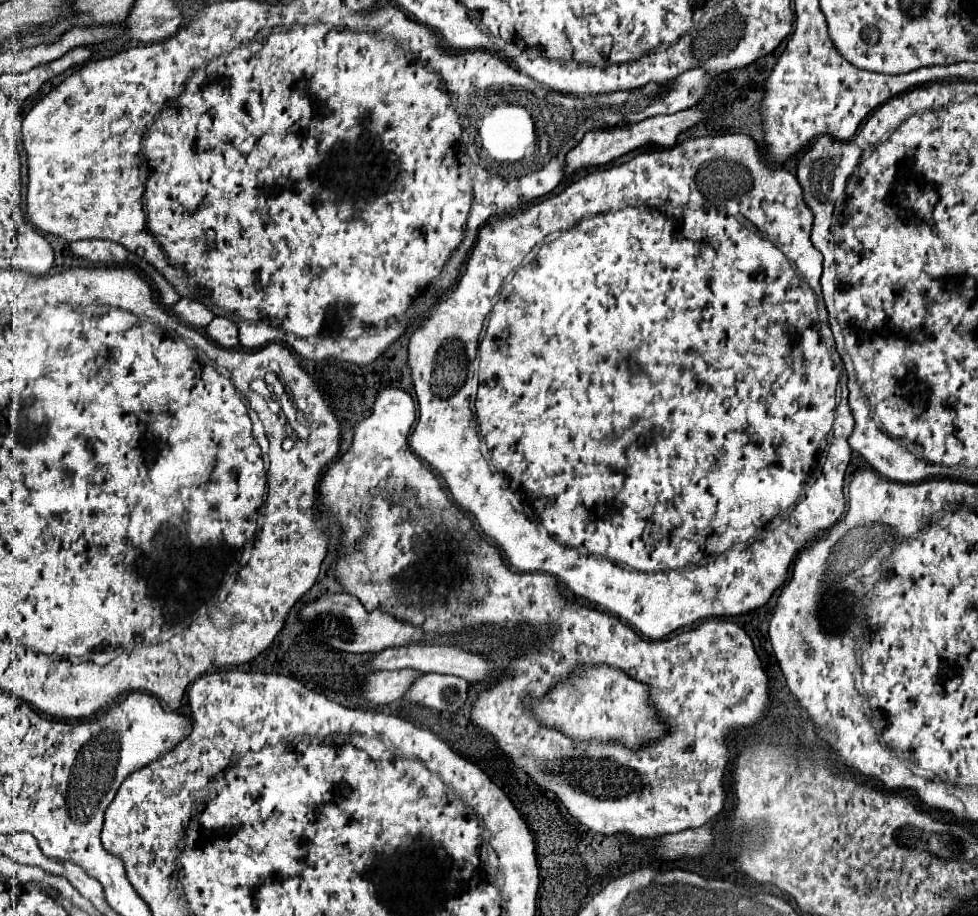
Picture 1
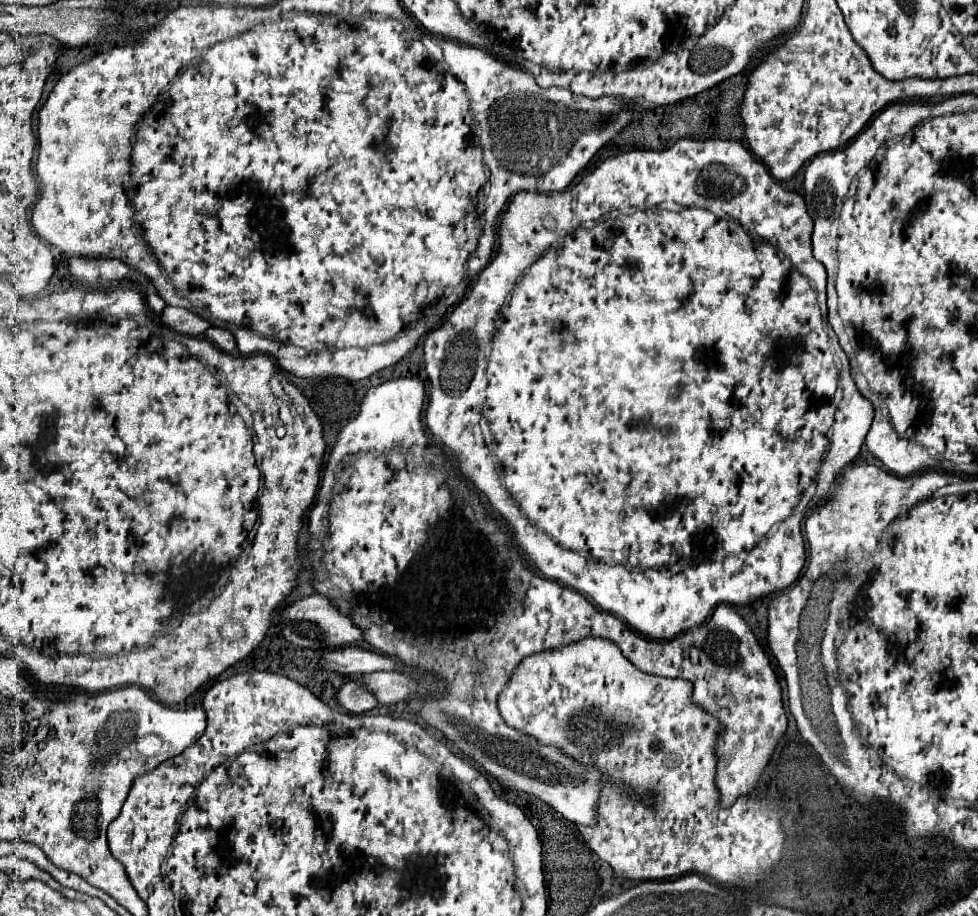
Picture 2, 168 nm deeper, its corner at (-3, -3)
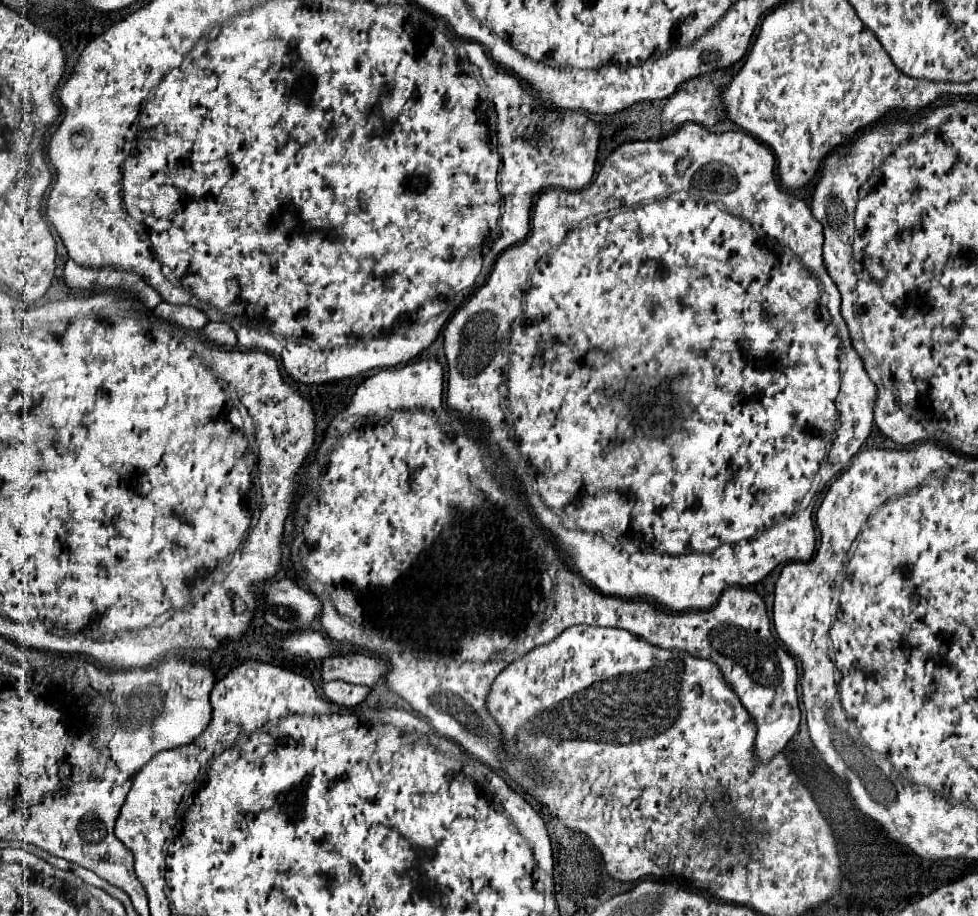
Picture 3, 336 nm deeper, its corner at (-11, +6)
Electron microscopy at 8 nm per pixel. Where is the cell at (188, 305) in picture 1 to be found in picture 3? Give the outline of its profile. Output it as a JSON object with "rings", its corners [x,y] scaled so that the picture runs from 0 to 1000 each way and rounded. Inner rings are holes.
{"rings":[[[164,331],[157,342],[170,350],[176,350],[184,357],[190,357],[190,359],[200,359],[204,361],[213,348],[207,340],[202,340],[200,335],[192,335],[192,333],[174,333],[174,331]]]}

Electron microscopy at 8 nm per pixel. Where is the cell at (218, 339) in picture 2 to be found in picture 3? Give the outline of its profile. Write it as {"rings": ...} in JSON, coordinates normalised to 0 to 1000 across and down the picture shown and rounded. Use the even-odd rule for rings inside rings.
{"rings":[[[211,353],[207,359],[209,370],[225,377],[225,379],[241,379],[241,364],[231,353]]]}

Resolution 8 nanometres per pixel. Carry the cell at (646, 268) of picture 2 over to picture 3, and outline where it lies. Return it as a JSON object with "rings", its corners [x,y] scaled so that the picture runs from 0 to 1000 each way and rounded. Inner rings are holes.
{"rings":[[[699,134],[691,145],[683,147],[679,152],[673,152],[673,154],[644,154],[640,158],[634,158],[632,163],[628,163],[620,171],[620,176],[618,176],[611,193],[601,204],[597,204],[597,206],[593,206],[589,211],[587,209],[579,209],[579,206],[558,206],[550,215],[548,226],[546,226],[546,237],[544,237],[544,250],[542,250],[540,259],[534,265],[530,265],[526,270],[519,270],[509,281],[509,285],[507,285],[507,289],[505,289],[499,307],[487,318],[487,322],[481,324],[481,329],[474,335],[470,335],[464,342],[464,346],[454,357],[454,383],[456,383],[456,392],[458,392],[458,444],[464,451],[468,451],[472,455],[479,455],[485,462],[491,462],[495,468],[499,468],[499,481],[501,481],[501,486],[505,484],[505,486],[511,488],[511,492],[515,492],[517,501],[521,503],[522,513],[530,522],[533,532],[535,529],[535,536],[539,544],[542,545],[542,549],[544,549],[550,567],[554,569],[554,573],[564,580],[564,584],[569,586],[575,604],[579,604],[579,608],[583,608],[583,612],[589,619],[589,623],[599,634],[603,634],[609,643],[613,643],[618,650],[640,652],[640,654],[650,654],[650,652],[652,654],[663,654],[667,658],[673,658],[673,663],[679,660],[677,665],[683,665],[687,669],[691,669],[691,667],[716,667],[716,665],[726,665],[734,656],[734,652],[738,650],[738,645],[742,641],[748,641],[748,639],[755,639],[755,641],[771,639],[771,636],[779,634],[793,617],[798,617],[802,612],[826,612],[832,606],[832,599],[834,599],[834,580],[832,580],[832,573],[830,573],[832,571],[830,569],[830,556],[832,556],[836,539],[855,519],[859,519],[869,508],[869,501],[877,495],[877,490],[881,488],[881,484],[885,481],[885,477],[892,471],[892,462],[894,462],[894,457],[892,457],[892,442],[894,442],[894,436],[896,436],[896,420],[890,416],[879,388],[871,379],[867,357],[865,357],[865,353],[863,353],[863,348],[859,344],[859,320],[857,320],[857,313],[853,311],[853,307],[849,305],[849,300],[845,298],[845,291],[843,291],[843,285],[840,285],[840,263],[843,263],[843,259],[840,259],[840,246],[838,246],[838,241],[832,239],[828,226],[820,217],[808,213],[806,209],[802,209],[796,202],[796,198],[791,193],[791,178],[793,176],[791,176],[789,165],[783,158],[779,158],[775,152],[771,152],[769,147],[765,147],[761,143],[746,143],[746,145],[732,147],[732,145],[724,145],[720,139],[716,139],[712,134]],[[517,372],[519,372],[519,383],[521,383],[521,398],[519,401],[517,401]]]}

